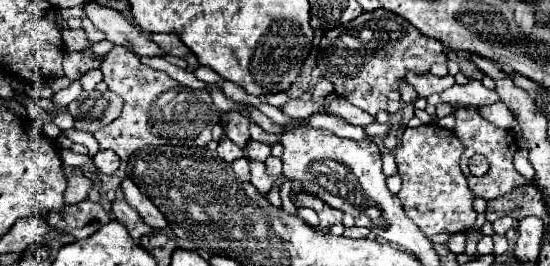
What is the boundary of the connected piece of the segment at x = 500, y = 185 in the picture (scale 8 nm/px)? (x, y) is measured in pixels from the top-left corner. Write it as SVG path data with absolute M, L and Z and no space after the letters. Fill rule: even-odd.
M462 107L462 109L456 109L454 113L456 117L456 137L462 141L464 145L464 157L460 159L460 167L468 179L468 185L472 189L472 193L476 197L482 197L486 201L490 199L496 199L496 197L502 197L504 193L510 193L514 187L518 185L526 185L526 177L522 177L516 169L514 169L514 163L512 163L512 157L514 153L518 151L518 145L516 145L516 139L512 135L512 131L506 131L506 129L498 129L494 123L486 121L480 113L478 113L478 107ZM474 153L482 153L488 163L490 163L490 169L486 175L482 177L474 177L470 171L468 171L468 161Z

